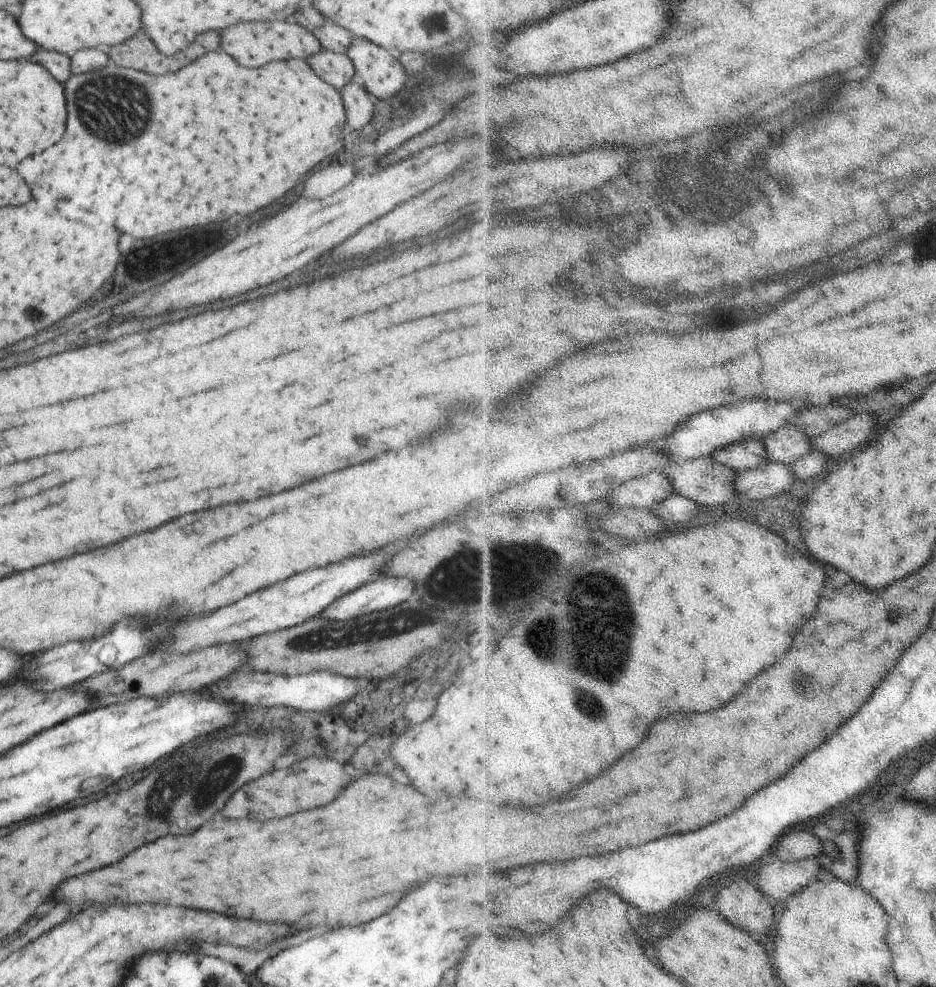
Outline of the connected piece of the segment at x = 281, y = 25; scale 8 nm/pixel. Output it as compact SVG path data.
M282 20L282 22L244 22L238 26L232 26L222 32L222 48L232 58L236 58L242 66L258 68L274 60L290 60L290 58L306 60L308 56L316 54L322 46L316 40L316 36L308 32L304 26Z

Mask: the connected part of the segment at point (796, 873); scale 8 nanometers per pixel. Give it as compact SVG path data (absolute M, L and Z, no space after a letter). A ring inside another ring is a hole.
M818 856L796 862L778 860L774 864L766 864L760 870L759 889L764 891L774 902L785 901L811 885L822 870L823 858Z

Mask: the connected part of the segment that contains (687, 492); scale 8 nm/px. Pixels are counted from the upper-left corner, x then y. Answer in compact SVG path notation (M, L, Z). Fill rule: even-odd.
M712 456L672 462L665 470L674 485L675 492L689 499L694 499L700 505L718 507L733 502L742 505L735 489L735 480L739 472L722 464Z

